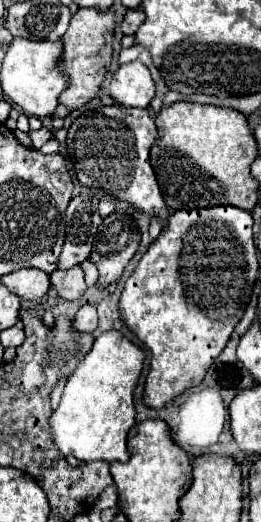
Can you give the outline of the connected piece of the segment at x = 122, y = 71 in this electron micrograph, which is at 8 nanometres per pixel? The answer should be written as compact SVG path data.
M140 61L122 65L110 83L110 95L124 107L148 107L156 95L156 85L148 67Z

